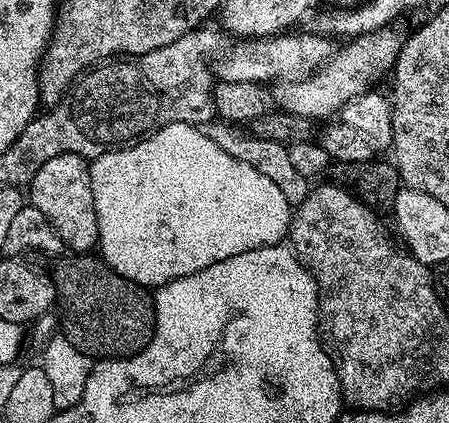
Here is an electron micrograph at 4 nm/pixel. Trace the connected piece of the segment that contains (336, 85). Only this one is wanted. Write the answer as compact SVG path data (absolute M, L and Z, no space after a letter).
M387 27L378 32L352 37L342 52L334 51L329 61L322 64L316 72L300 78L282 79L275 88L275 100L280 111L299 114L314 122L324 121L329 118L324 116L329 116L332 112L333 115L340 113L347 102L370 91L374 87L373 80L379 79L384 72L386 75L397 63L403 36L402 33L393 31L392 27Z

